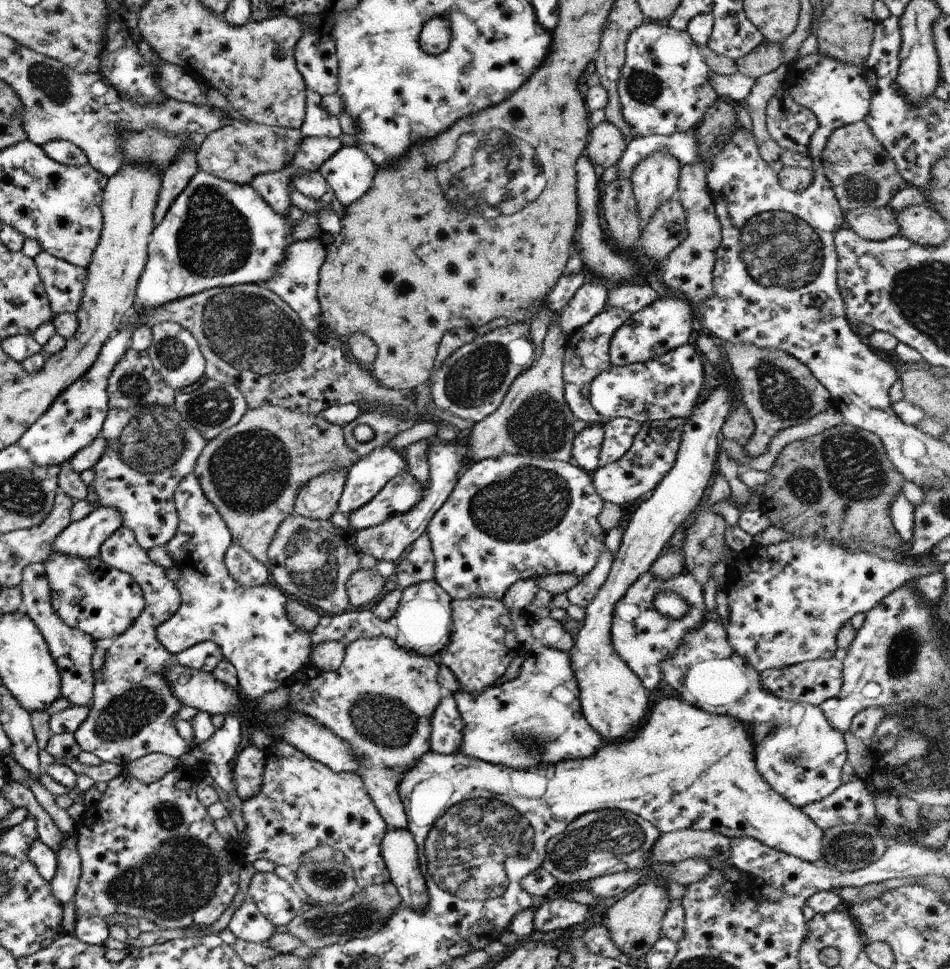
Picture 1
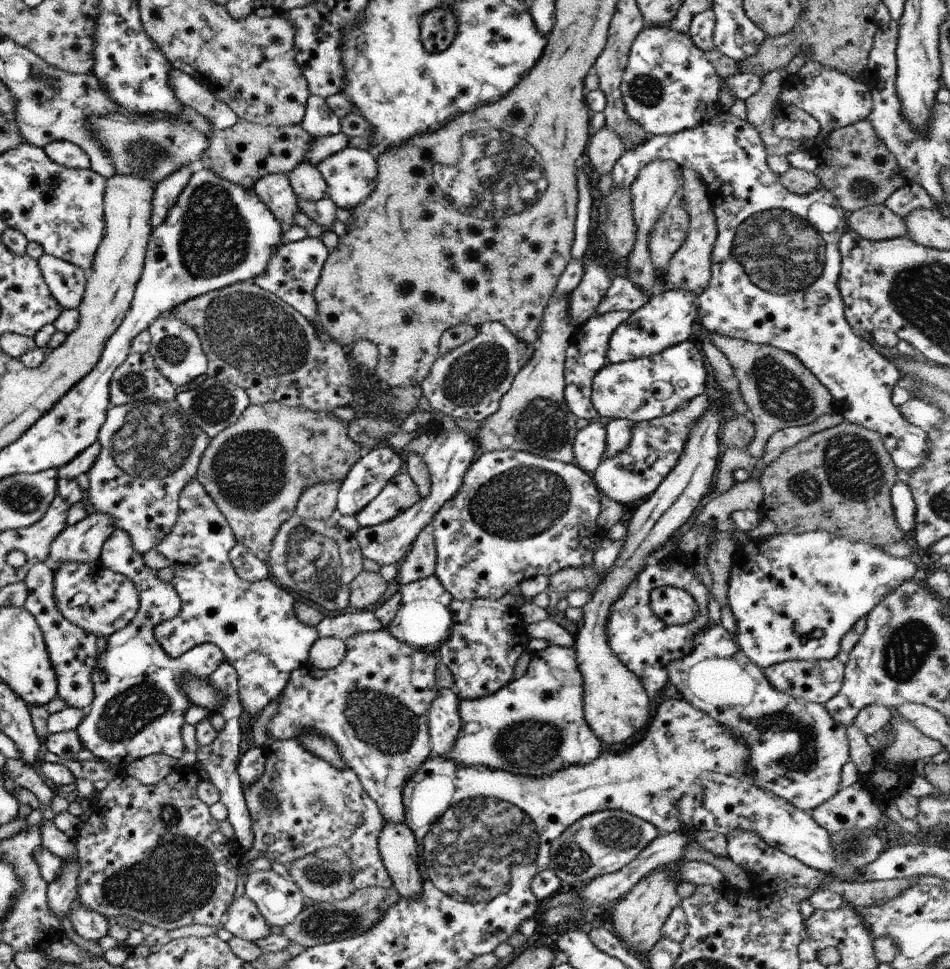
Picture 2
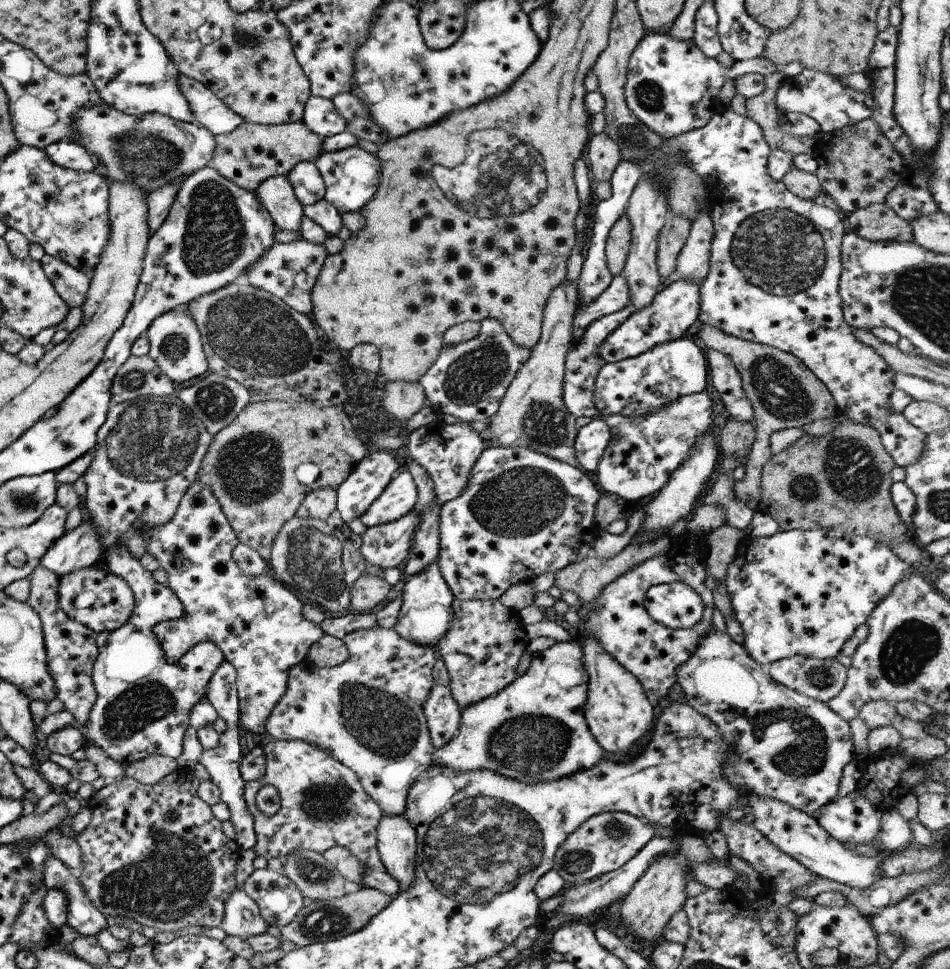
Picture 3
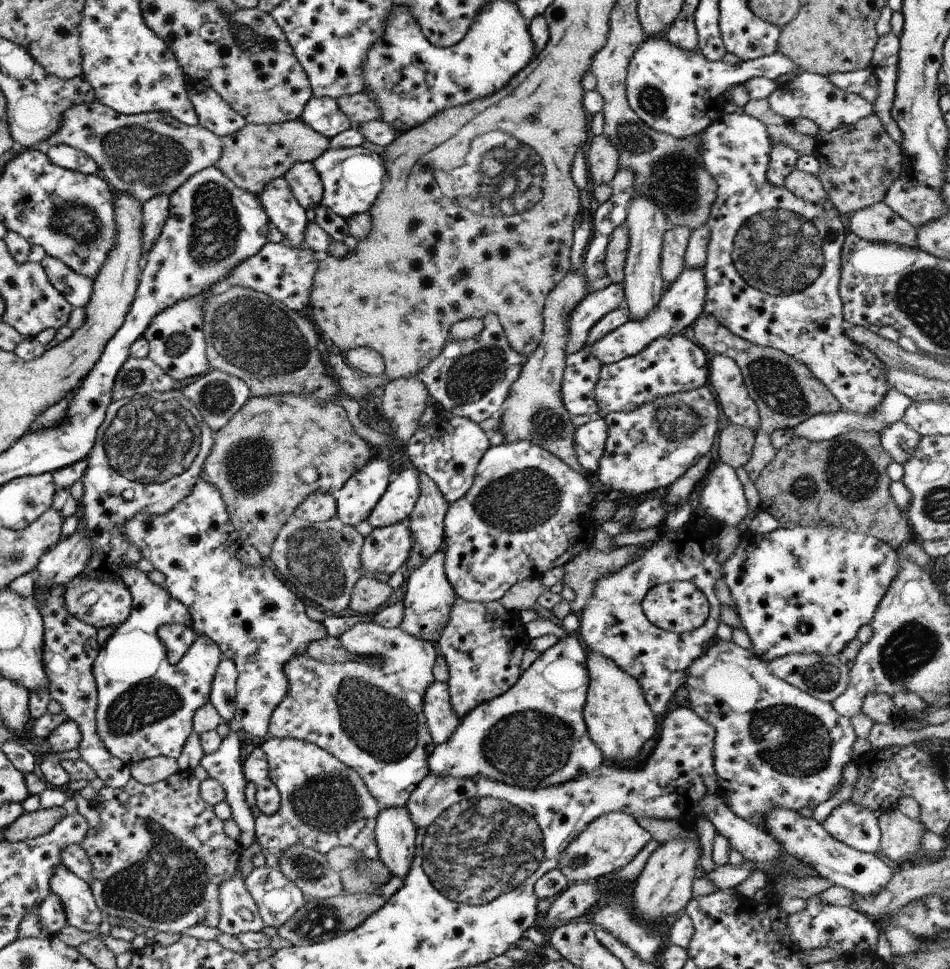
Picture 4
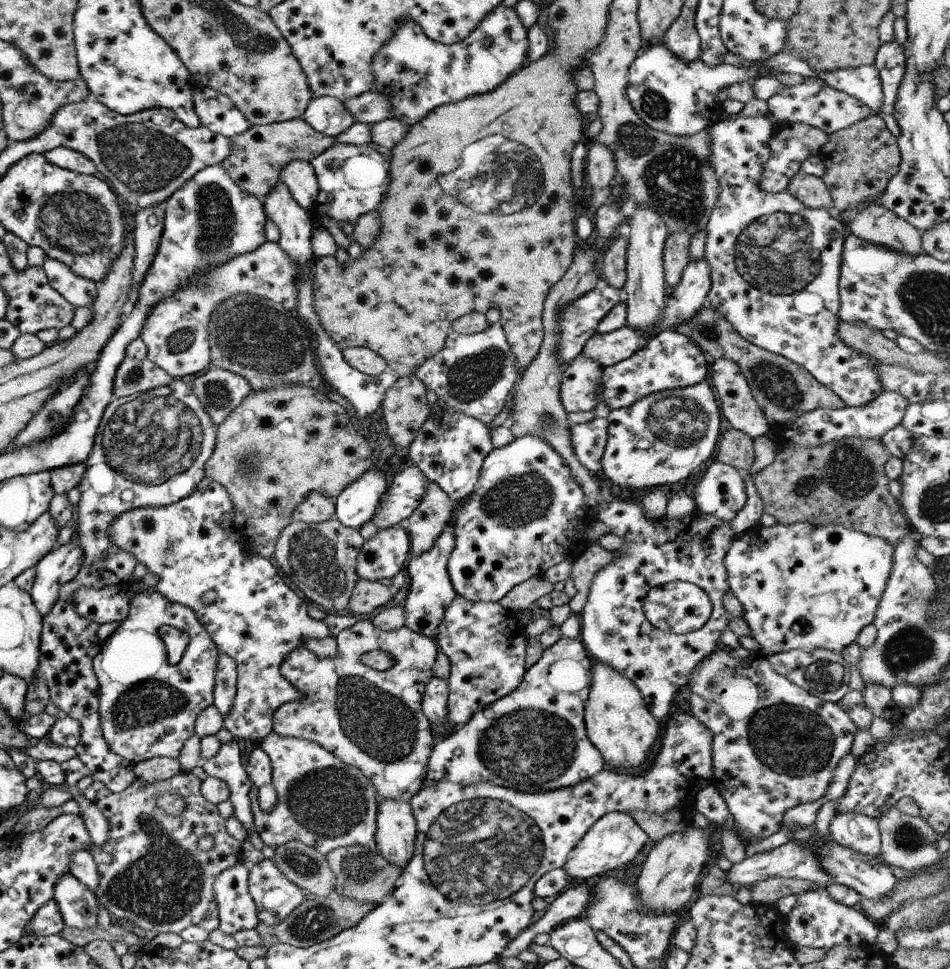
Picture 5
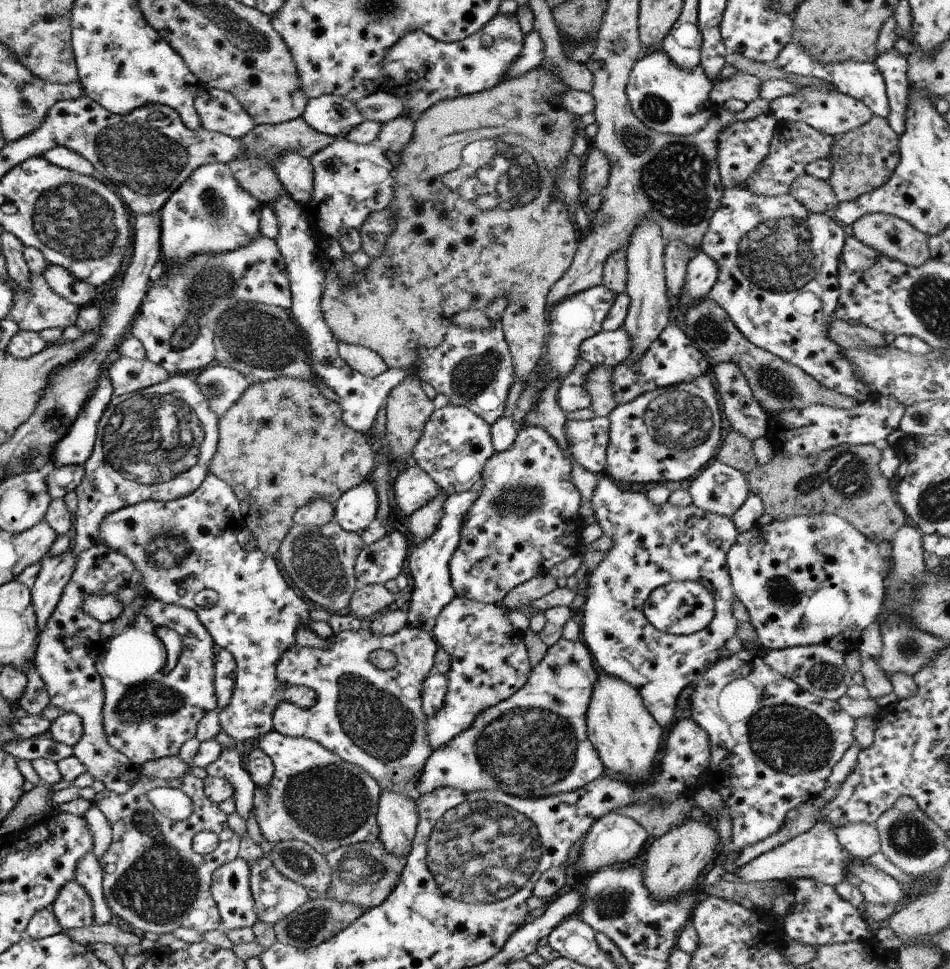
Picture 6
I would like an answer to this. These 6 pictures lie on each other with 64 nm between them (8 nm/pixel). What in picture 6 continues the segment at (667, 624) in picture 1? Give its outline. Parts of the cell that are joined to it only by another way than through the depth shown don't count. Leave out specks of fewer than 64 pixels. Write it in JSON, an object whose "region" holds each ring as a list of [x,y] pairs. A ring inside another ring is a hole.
{"region":[[[605,473],[599,475],[599,481],[596,485],[594,496],[592,497],[592,504],[595,519],[597,520],[596,523],[600,525],[603,534],[607,534],[607,536],[613,540],[613,547],[604,553],[605,557],[602,559],[602,562],[600,562],[600,564],[594,569],[594,572],[591,572],[591,575],[589,576],[589,587],[586,600],[581,608],[581,640],[591,652],[598,669],[607,672],[609,675],[617,676],[636,688],[636,690],[640,692],[640,696],[643,698],[644,704],[650,711],[650,714],[652,714],[656,719],[656,722],[667,731],[667,729],[676,721],[676,718],[674,717],[674,707],[676,706],[676,699],[680,692],[682,692],[686,686],[694,685],[696,680],[701,677],[704,669],[708,665],[715,663],[716,659],[726,652],[724,644],[729,638],[733,637],[736,632],[738,621],[732,616],[732,602],[734,602],[735,596],[727,567],[727,552],[730,550],[730,547],[734,542],[736,542],[739,532],[736,530],[735,524],[733,523],[733,517],[723,517],[719,514],[702,510],[694,504],[686,508],[677,508],[676,506],[670,506],[670,504],[666,502],[659,508],[658,506],[654,506],[652,502],[648,501],[646,494],[643,494],[642,492],[620,490],[620,488],[614,484],[614,480]],[[672,581],[696,581],[706,587],[706,590],[708,590],[713,596],[714,602],[717,605],[717,611],[713,613],[712,620],[706,625],[706,628],[689,635],[670,635],[667,632],[659,631],[648,622],[648,619],[642,610],[646,599],[655,588],[664,586]]]}

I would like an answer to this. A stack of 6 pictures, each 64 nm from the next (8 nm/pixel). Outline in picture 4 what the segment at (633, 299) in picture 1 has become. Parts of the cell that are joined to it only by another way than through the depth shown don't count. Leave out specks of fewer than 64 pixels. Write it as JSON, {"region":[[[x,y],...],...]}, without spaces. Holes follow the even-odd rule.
{"region":[[[610,283],[605,289],[586,295],[580,304],[569,314],[567,320],[568,355],[580,350],[586,342],[589,328],[598,322],[606,313],[625,304],[623,283]]]}

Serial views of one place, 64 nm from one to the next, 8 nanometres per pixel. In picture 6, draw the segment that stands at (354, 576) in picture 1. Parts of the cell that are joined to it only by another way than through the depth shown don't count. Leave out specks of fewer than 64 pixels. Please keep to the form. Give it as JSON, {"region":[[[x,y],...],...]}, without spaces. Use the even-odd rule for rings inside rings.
{"region":[[[383,584],[357,585],[349,602],[350,614],[364,623],[363,618],[382,613],[395,599],[395,594],[388,591]]]}

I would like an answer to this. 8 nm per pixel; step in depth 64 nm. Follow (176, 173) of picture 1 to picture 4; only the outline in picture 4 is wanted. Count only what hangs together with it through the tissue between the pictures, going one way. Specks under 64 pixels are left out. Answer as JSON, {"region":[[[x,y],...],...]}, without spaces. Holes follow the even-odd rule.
{"region":[[[163,194],[156,195],[143,204],[143,231],[141,234],[145,252],[143,256],[147,255],[156,237],[160,236],[169,215],[169,208],[169,196]]]}

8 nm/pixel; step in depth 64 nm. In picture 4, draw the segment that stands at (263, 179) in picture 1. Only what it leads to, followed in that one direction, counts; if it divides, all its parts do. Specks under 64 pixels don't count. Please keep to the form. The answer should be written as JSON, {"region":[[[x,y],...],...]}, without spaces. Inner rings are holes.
{"region":[[[284,177],[272,179],[259,194],[271,226],[285,236],[282,243],[300,248],[307,225],[305,208],[295,199]]]}

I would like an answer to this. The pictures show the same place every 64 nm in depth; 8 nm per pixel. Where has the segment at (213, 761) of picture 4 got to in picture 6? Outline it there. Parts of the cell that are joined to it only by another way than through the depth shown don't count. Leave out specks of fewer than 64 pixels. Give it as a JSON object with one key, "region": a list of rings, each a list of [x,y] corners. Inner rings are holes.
{"region":[[[222,748],[218,758],[205,769],[210,776],[230,781],[233,786],[232,800],[235,802],[235,812],[246,821],[253,811],[252,797],[255,784],[242,763],[240,754],[235,748]]]}

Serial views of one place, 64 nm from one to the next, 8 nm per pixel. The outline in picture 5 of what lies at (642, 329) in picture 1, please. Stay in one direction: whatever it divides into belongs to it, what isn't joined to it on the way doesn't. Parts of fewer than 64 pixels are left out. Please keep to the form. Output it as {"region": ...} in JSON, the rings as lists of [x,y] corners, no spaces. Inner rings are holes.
{"region":[[[706,259],[690,261],[684,269],[680,282],[675,284],[675,288],[670,288],[665,300],[665,305],[657,321],[647,331],[637,329],[628,325],[609,333],[594,334],[584,345],[582,354],[588,359],[595,360],[600,366],[607,367],[626,360],[630,355],[646,346],[646,343],[658,333],[668,329],[676,330],[679,324],[686,324],[702,307],[707,304],[707,294],[710,290],[711,272]]]}

